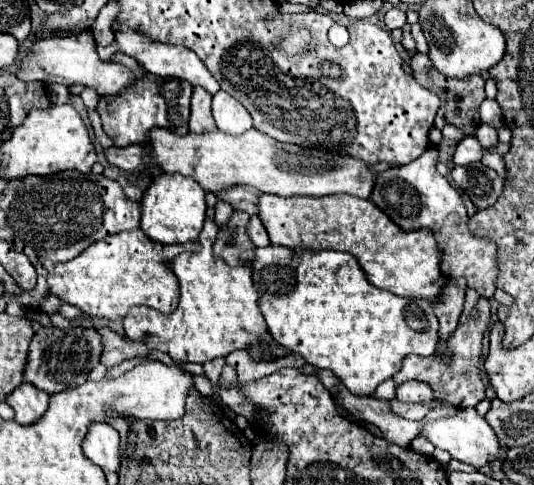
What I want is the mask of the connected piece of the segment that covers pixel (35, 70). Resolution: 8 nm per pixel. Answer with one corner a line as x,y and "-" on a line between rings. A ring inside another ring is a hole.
81,31
75,35
55,35
41,39
33,45
33,53
23,59
21,71
17,71
23,81
43,81
43,83
61,83
65,87
83,85
97,91
97,95
117,95
135,85
135,75
121,63
107,63
97,57
95,39
91,31

